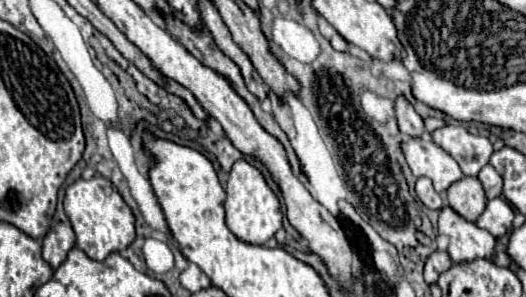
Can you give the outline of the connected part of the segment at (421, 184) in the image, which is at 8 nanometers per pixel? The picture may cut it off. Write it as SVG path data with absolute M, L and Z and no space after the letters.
M418 177L416 195L428 209L440 209L442 207L442 197L440 197L440 193L434 191L432 181L428 177Z

